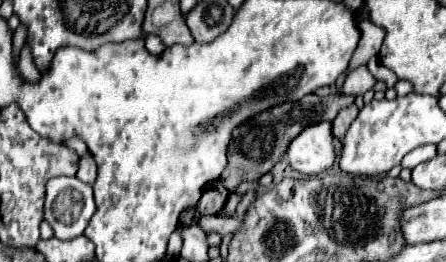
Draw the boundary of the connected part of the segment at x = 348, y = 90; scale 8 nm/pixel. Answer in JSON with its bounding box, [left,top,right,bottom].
[339,65,375,95]

